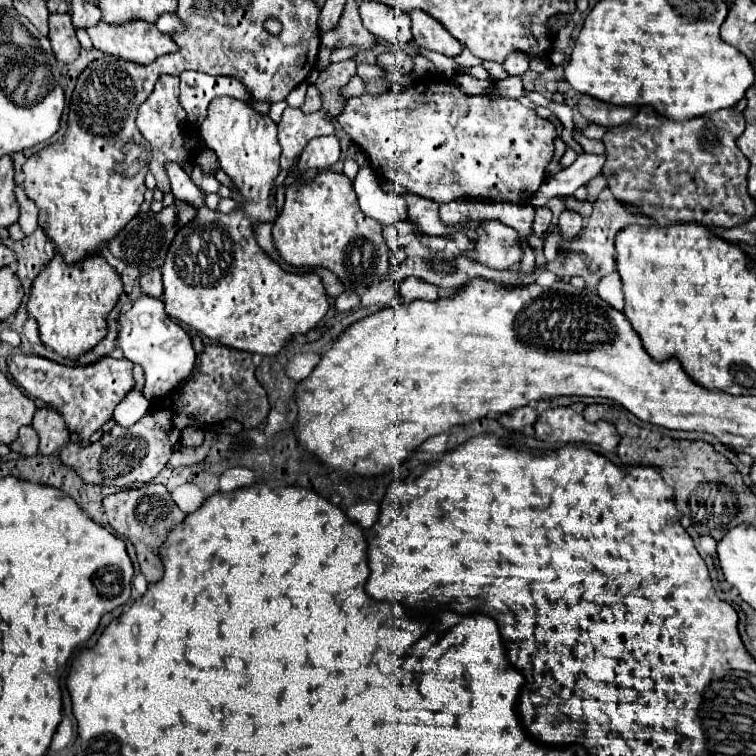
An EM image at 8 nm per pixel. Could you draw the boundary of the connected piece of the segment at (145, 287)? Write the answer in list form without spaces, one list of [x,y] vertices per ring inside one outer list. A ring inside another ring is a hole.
[[[161,268],[157,270],[149,270],[147,274],[141,276],[141,290],[153,298],[161,298],[163,296],[163,282],[161,282]]]

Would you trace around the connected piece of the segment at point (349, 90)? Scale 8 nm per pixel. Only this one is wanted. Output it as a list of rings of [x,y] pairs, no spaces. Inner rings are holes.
[[[353,78],[353,82],[349,82],[345,88],[343,88],[343,94],[345,96],[361,96],[365,92],[365,84],[361,78]]]

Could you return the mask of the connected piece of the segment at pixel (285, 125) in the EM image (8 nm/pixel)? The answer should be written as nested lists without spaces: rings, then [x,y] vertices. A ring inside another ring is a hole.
[[[287,106],[277,130],[279,130],[279,144],[283,148],[281,168],[291,168],[295,158],[303,152],[309,140],[333,134],[333,124],[325,118],[321,110],[305,116],[301,110]]]

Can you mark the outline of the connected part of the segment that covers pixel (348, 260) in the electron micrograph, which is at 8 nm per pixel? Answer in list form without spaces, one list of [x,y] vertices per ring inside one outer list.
[[[323,170],[309,182],[295,182],[287,186],[285,206],[273,224],[273,242],[281,258],[291,266],[321,266],[331,270],[347,288],[357,288],[357,286],[371,286],[373,282],[383,278],[385,272],[389,270],[391,250],[385,238],[381,236],[381,230],[383,226],[377,220],[361,212],[349,178],[331,170]]]

